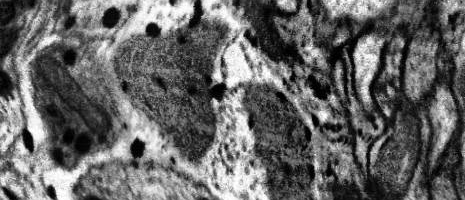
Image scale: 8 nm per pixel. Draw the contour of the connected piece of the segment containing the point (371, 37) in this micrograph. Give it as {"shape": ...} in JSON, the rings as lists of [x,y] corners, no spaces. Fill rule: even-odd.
{"shape":[[[368,30],[352,46],[354,62],[354,92],[366,116],[374,112],[372,88],[382,68],[382,52],[386,46],[386,32]]]}

